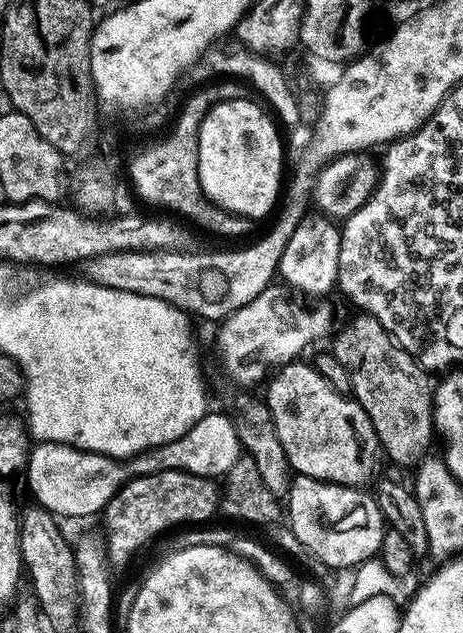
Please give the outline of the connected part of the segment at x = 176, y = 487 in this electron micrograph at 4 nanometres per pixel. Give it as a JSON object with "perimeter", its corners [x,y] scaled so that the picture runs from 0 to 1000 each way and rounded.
{"perimeter":[[[393,742],[346,744],[276,760],[218,809],[231,840],[227,863],[233,886],[244,891],[279,886],[313,859],[356,837],[454,823],[451,818],[467,814],[471,791],[473,771],[458,757]]]}

